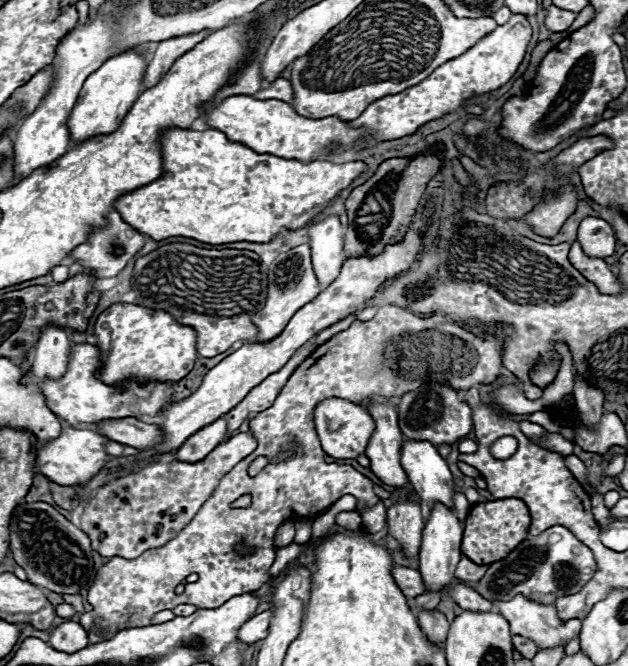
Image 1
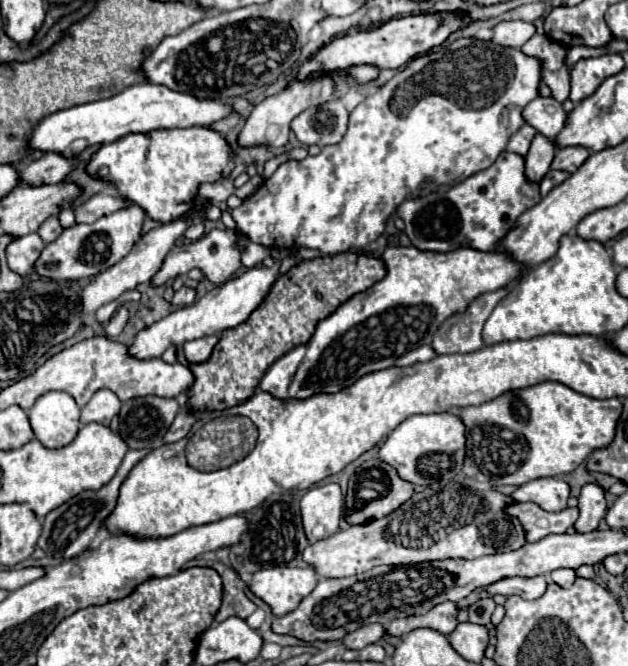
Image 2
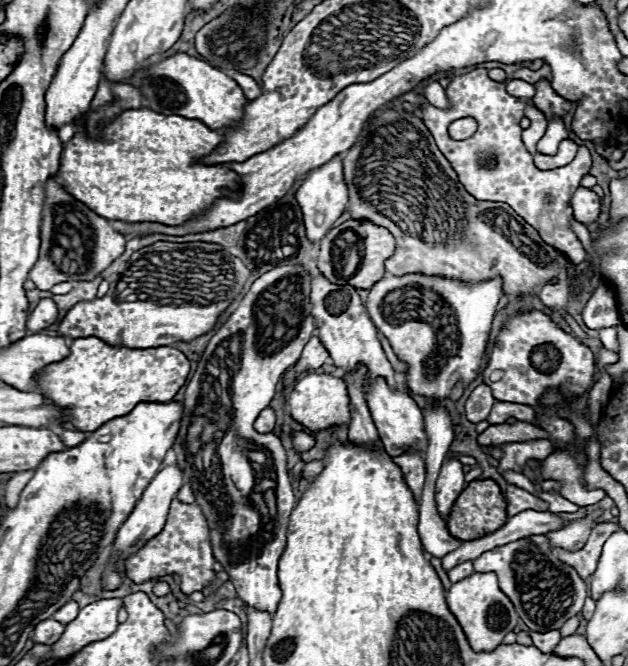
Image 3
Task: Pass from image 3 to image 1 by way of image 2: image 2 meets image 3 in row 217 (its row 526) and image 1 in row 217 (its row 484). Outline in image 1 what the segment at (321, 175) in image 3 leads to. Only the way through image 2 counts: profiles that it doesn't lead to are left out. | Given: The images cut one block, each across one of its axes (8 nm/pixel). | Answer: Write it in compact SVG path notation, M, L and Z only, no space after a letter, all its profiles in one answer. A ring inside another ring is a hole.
M326 216L322 220L312 220L308 226L310 250L312 250L312 264L314 272L326 288L342 268L344 256L344 228L340 226L338 216Z

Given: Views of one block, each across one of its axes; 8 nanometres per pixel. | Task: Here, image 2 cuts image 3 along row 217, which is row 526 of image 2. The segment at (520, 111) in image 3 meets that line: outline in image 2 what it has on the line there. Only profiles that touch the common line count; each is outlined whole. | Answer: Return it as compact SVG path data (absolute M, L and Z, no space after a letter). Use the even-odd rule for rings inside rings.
M514 502L504 508L508 516L518 518L522 524L526 542L536 542L548 534L564 534L574 526L578 508L566 508L562 512L546 512L536 502Z

